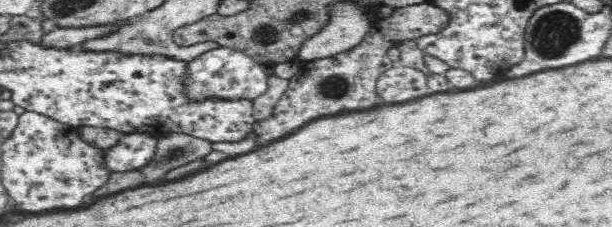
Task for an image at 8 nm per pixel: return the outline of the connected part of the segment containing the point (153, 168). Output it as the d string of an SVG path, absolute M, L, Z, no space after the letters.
M171 133L164 135L158 135L158 142L155 147L155 155L153 155L153 161L137 171L129 171L129 173L111 173L109 177L109 183L105 183L101 189L97 189L95 197L103 197L103 195L111 195L111 193L117 193L117 191L123 191L123 189L131 189L131 187L137 187L137 185L153 185L157 183L157 179L161 179L163 175L167 175L171 169L177 169L181 165L187 165L195 159L201 159L205 155L209 155L213 149L211 141L206 139L199 139L194 135L188 133Z

